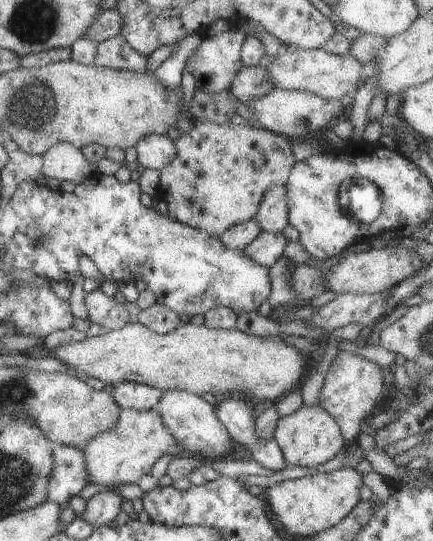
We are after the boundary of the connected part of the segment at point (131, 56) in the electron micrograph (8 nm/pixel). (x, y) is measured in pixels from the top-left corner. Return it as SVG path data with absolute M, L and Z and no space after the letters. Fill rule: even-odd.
M122 34L97 44L95 65L125 71L146 70L147 56L139 53Z

